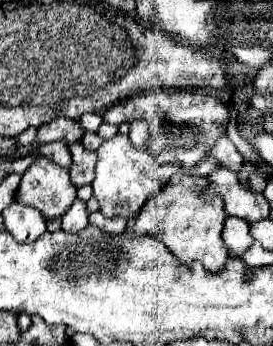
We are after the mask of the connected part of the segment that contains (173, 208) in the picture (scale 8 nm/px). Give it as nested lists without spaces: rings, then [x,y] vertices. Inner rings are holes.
[[[177,172],[171,176],[167,186],[155,194],[139,212],[133,224],[133,232],[137,234],[151,234],[175,254],[175,258],[183,264],[199,260],[207,270],[219,272],[225,260],[229,258],[229,250],[223,244],[221,230],[223,222],[227,218],[227,212],[223,208],[223,200],[219,196],[215,198],[203,198],[203,190],[209,186],[207,176],[195,176],[187,172]]]

